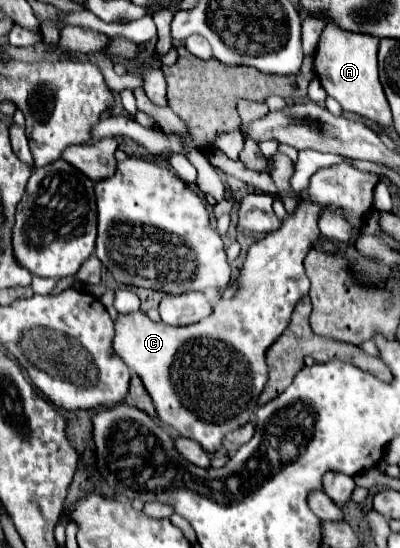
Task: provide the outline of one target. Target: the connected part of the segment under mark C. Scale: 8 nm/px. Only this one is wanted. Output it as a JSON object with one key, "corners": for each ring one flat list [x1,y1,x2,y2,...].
{"corners":[[334,165,328,169,316,171,312,175,312,185,308,187,308,193,302,193,306,201,298,205,296,213,286,217,278,231,264,235,250,247,238,277,240,291,236,293,236,297,230,301,220,301,214,307,212,315,206,317,204,321,198,321,186,327,170,327,166,323,154,323,142,311,118,315,114,319,116,331,114,331,112,347,116,355,130,367,130,371,134,371,142,379,164,425,174,427,182,437,198,441,202,449,208,449,208,453,214,455,220,451,222,439,228,431,234,431,252,419,254,409,258,407,258,397,268,381,266,351,288,327,296,301,308,295,308,289,310,289,302,261,308,249,312,249,312,245,318,243,320,207,344,209,348,215,348,221,358,225,360,219,372,208,370,199,380,179,381,176,378,174,361,171,350,165]]}

